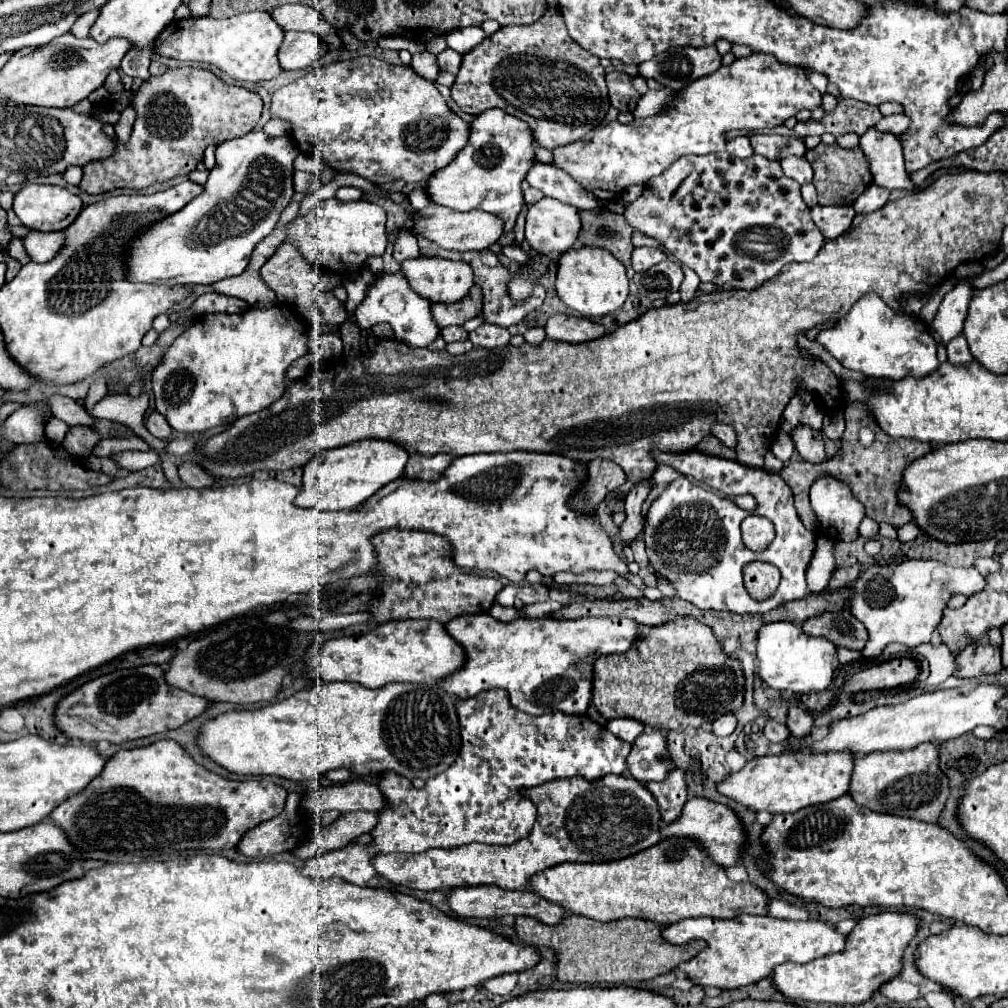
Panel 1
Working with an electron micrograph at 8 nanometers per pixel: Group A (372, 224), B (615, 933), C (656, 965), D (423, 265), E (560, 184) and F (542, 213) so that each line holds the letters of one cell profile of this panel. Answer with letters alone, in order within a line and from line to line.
A
B C
D
E
F

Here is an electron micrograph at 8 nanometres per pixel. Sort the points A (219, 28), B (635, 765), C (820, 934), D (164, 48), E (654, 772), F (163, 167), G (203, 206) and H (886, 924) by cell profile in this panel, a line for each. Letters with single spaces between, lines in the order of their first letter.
A D
B E
C
F
G
H

